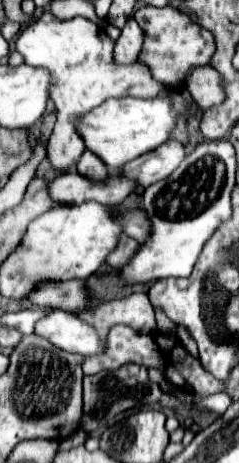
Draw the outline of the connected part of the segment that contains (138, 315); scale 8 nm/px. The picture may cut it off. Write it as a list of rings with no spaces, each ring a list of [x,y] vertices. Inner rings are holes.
[[[135,291],[127,297],[105,301],[103,305],[97,305],[97,309],[83,313],[81,319],[87,319],[87,323],[95,323],[95,329],[99,329],[99,335],[103,339],[107,337],[107,331],[111,329],[111,325],[117,325],[117,323],[129,325],[139,333],[157,331],[155,311],[145,291]]]

